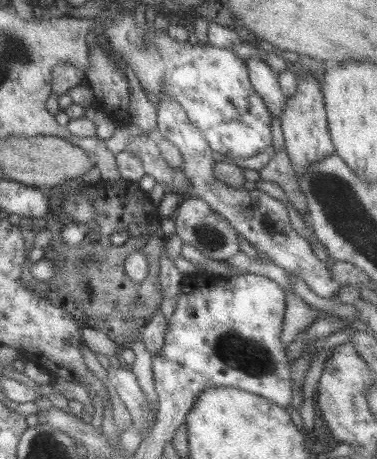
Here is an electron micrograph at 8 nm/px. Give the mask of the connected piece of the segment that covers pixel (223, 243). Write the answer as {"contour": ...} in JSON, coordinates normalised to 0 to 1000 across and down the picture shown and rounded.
{"contour":[[[528,429],[485,431],[467,451],[454,479],[464,486],[464,510],[477,525],[517,538],[544,562],[599,571],[637,547],[631,510],[615,492],[586,468],[562,460],[557,449]]]}

